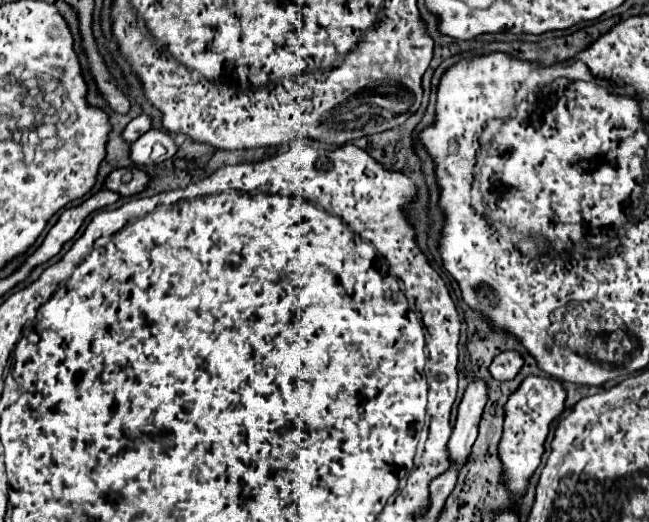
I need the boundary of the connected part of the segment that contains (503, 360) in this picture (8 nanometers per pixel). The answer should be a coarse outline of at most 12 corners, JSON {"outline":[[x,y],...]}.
{"outline":[[516,350],[500,352],[490,364],[496,380],[510,380],[518,374],[524,358]]}

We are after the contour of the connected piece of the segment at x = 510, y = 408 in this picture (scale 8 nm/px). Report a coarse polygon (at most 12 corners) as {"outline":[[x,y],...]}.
{"outline":[[528,376],[506,404],[500,460],[514,500],[540,464],[562,380]]}

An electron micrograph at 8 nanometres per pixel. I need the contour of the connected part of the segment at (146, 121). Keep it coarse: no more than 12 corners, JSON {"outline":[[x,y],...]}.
{"outline":[[148,114],[134,118],[124,140],[136,142],[152,128]]}

